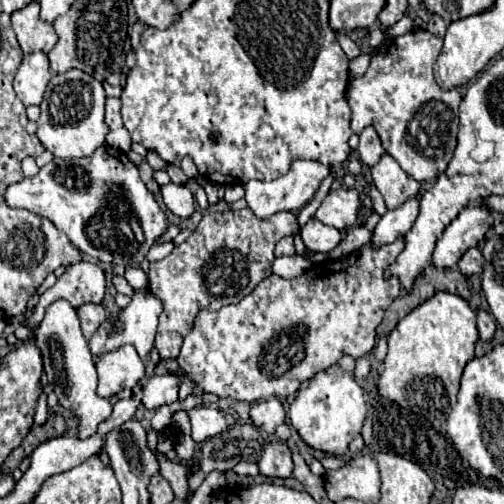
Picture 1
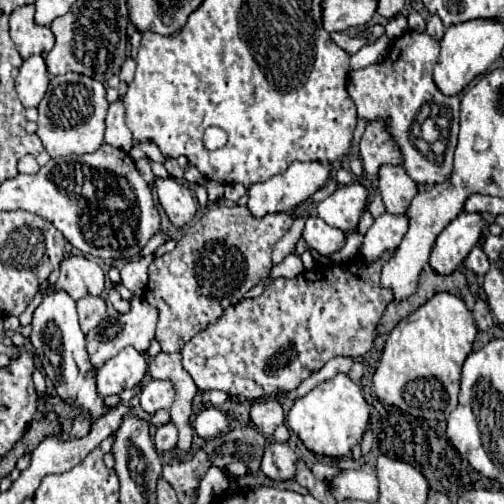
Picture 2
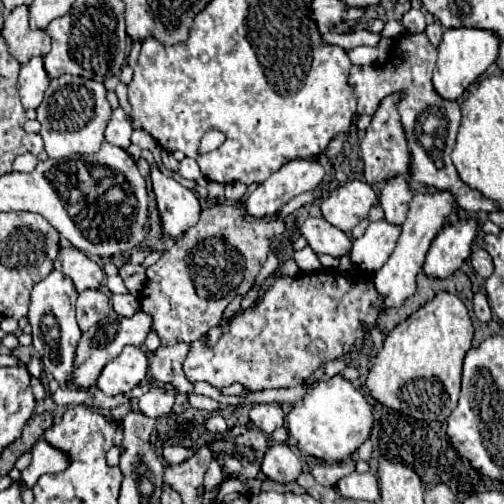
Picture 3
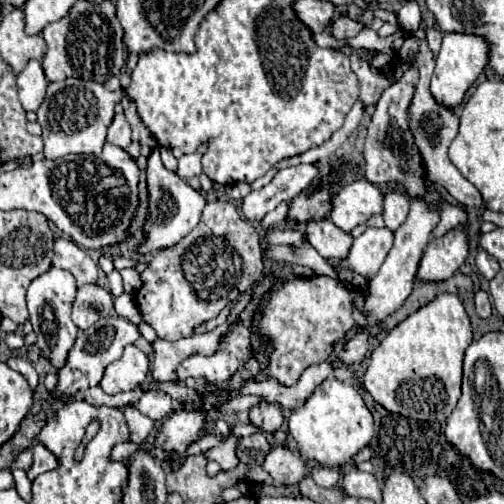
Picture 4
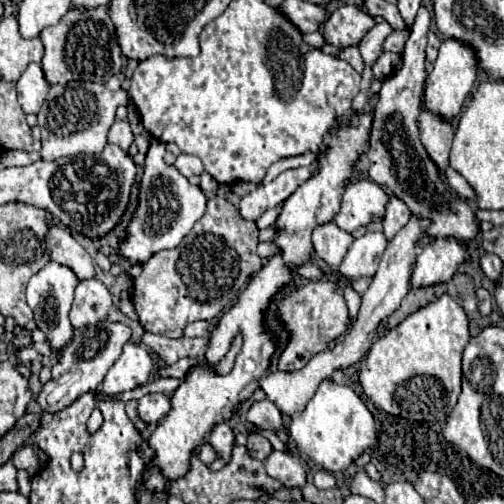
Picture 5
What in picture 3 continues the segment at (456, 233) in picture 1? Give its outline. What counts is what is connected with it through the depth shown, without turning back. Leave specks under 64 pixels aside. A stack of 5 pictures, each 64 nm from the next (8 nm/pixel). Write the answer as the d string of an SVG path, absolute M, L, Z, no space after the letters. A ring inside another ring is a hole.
M460 218L456 224L446 226L430 244L430 250L426 254L426 262L424 262L424 274L432 276L432 278L448 278L452 276L470 256L470 246L476 238L476 222L468 220L468 218Z

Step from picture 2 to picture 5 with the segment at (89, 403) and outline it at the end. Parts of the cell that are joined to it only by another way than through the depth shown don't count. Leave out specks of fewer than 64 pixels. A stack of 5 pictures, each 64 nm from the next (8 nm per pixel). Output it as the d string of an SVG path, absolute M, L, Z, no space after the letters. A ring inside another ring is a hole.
M48 262L28 282L28 290L26 290L28 306L34 312L34 320L36 320L38 328L46 332L50 346L54 346L56 350L64 348L66 342L72 338L72 330L74 328L72 328L70 320L68 320L68 312L70 312L70 306L72 306L72 298L74 298L76 284L78 284L78 278L72 272L72 268L68 268L64 264L56 264L56 262Z

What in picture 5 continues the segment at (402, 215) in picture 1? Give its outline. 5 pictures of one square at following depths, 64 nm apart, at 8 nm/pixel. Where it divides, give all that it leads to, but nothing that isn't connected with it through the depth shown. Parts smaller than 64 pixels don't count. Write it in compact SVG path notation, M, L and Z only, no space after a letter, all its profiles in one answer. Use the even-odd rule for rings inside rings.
M368 232L366 236L354 240L340 264L340 270L338 270L340 276L346 280L374 276L386 246L388 246L388 240L382 232Z

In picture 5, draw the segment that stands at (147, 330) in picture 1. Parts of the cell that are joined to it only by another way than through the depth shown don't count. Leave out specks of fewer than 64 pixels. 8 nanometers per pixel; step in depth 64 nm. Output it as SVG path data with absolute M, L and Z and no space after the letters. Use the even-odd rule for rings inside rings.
M110 320L98 322L94 328L76 330L72 340L68 342L68 348L60 354L60 360L52 368L52 380L48 384L44 384L42 392L38 394L40 408L44 412L54 414L60 408L66 408L68 404L72 404L78 396L82 396L82 394L86 394L90 390L96 390L98 384L104 380L106 372L110 370L110 366L122 354L122 346L130 340L130 334L132 332L130 332L128 326L124 326L120 322L110 322ZM54 390L58 390L58 392L54 394Z

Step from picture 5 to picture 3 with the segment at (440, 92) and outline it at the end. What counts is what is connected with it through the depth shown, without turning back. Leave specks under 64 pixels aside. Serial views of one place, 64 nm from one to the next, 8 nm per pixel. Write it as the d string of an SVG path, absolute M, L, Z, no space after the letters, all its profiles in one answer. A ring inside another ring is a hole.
M450 28L444 32L444 38L438 46L438 62L436 72L432 78L432 84L444 100L458 100L464 90L480 76L484 70L496 62L498 58L498 46L500 38L490 30L478 30L478 28Z

